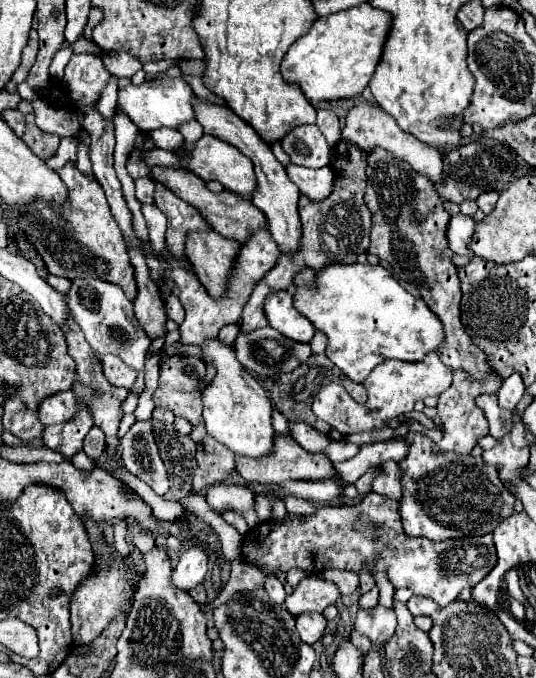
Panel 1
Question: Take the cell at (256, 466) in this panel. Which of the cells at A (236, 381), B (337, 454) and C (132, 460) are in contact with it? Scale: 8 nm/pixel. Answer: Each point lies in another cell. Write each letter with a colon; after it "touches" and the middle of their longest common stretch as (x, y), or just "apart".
A: touches (259, 456)
B: touches (327, 457)
C: apart

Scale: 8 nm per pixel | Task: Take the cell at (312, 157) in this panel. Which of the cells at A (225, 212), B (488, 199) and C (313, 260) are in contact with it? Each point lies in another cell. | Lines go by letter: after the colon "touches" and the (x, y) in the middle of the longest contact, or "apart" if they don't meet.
A: apart
B: apart
C: touches (331, 155)

